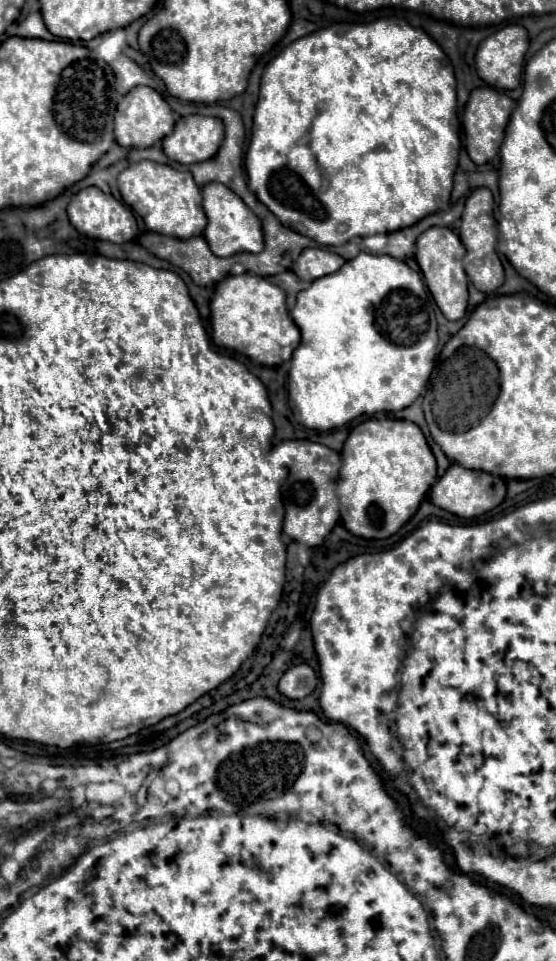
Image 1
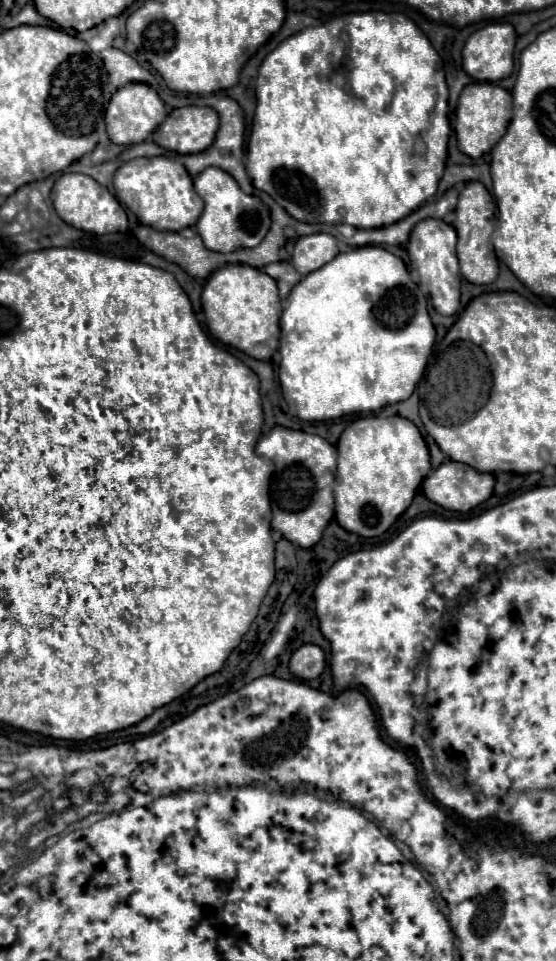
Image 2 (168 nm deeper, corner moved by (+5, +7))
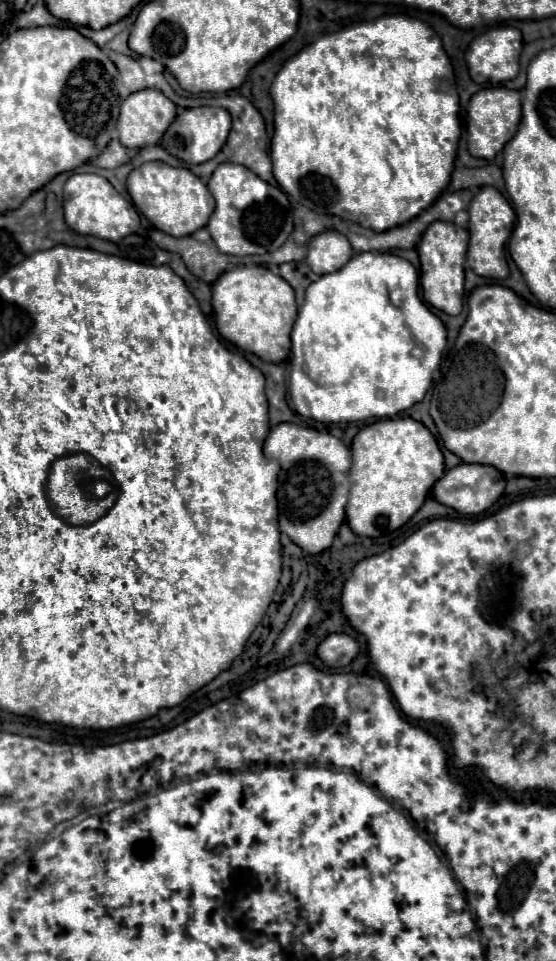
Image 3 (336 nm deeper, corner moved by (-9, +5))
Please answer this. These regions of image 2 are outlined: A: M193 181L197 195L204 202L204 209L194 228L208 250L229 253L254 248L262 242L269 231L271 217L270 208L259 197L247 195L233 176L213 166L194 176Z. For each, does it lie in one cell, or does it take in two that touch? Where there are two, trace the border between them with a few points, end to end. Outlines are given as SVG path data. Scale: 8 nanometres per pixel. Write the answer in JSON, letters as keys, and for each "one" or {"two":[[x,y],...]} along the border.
{"A":"one"}

